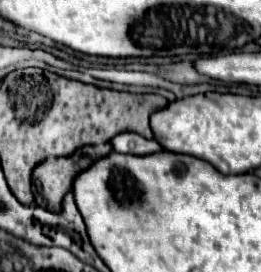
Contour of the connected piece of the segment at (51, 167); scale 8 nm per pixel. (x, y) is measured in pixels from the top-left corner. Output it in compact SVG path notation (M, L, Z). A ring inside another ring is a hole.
M110 143L98 147L84 147L72 157L64 159L46 159L32 173L32 183L36 185L36 201L40 207L60 213L62 199L72 189L72 183L78 173L86 171L90 163L112 153Z

